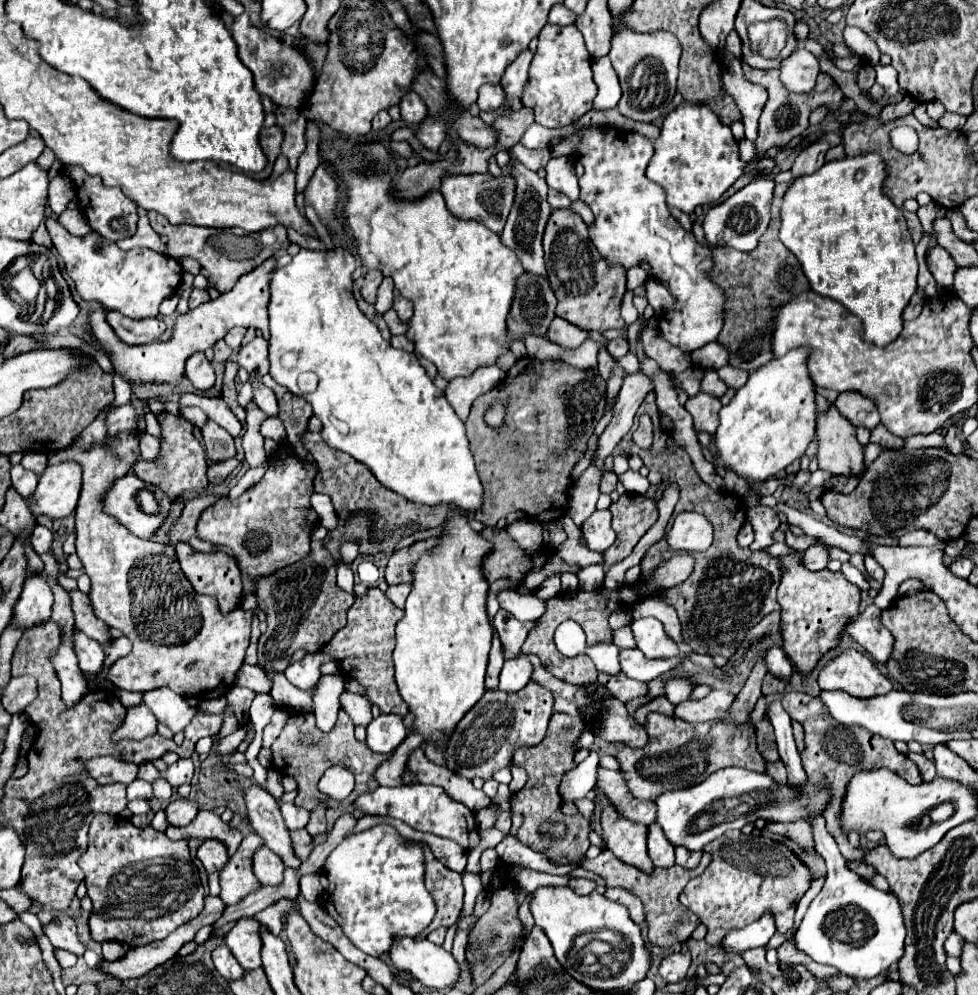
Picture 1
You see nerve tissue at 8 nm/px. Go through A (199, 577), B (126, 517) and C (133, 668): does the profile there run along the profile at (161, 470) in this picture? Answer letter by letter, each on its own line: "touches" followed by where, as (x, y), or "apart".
A: apart
B: touches (153, 484)
C: touches (134, 462)

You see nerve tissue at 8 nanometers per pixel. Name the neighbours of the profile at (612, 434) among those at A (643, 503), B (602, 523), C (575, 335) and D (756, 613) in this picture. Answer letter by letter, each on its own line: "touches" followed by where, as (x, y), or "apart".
A: apart
B: apart
C: apart
D: touches (643, 399)

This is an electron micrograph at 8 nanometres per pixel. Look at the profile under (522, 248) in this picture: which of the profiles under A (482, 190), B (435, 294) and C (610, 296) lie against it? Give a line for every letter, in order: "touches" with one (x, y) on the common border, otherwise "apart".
A: touches (513, 201)
B: touches (513, 253)
C: touches (542, 246)

